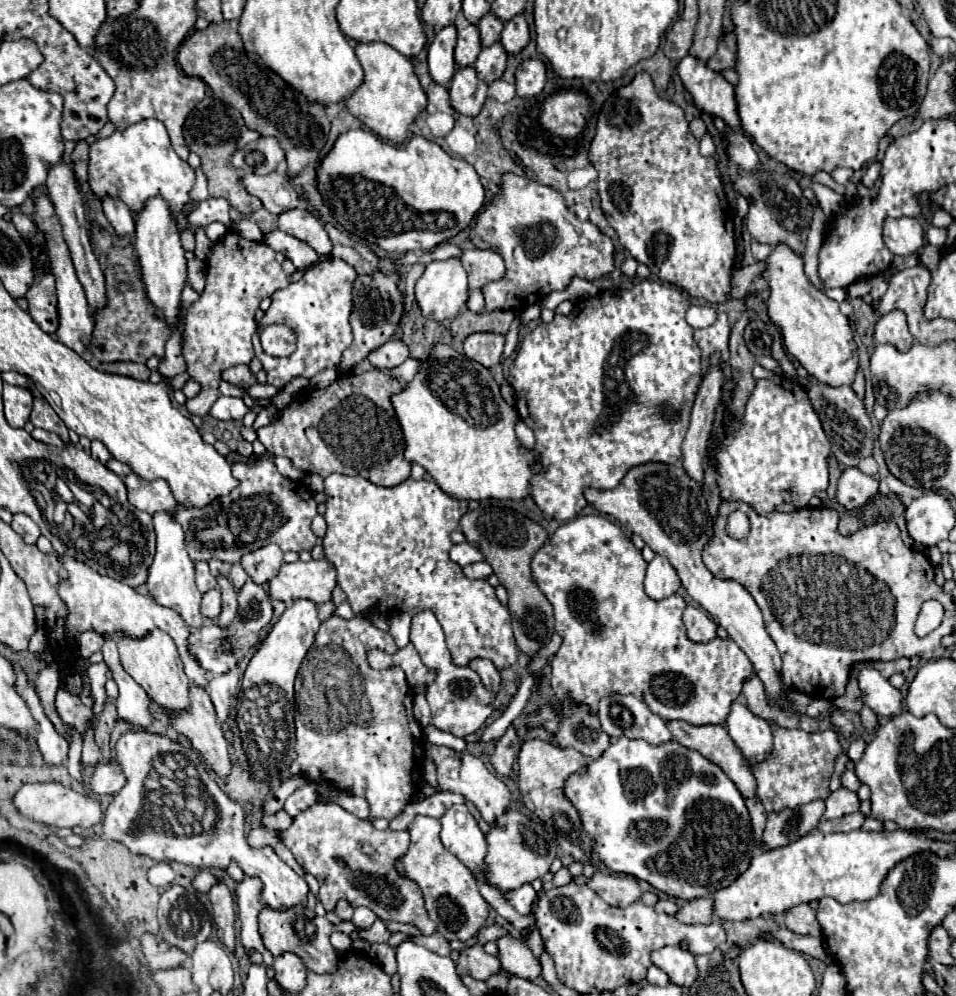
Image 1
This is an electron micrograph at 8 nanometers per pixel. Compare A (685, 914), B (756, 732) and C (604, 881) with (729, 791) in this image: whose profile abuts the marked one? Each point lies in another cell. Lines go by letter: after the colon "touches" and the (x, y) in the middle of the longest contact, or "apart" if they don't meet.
A: touches (694, 898)
B: apart
C: touches (625, 874)

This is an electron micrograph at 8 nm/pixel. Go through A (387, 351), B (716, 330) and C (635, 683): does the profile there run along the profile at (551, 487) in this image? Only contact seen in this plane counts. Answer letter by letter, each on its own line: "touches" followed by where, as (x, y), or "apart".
A: apart
B: touches (697, 345)
C: touches (571, 519)

